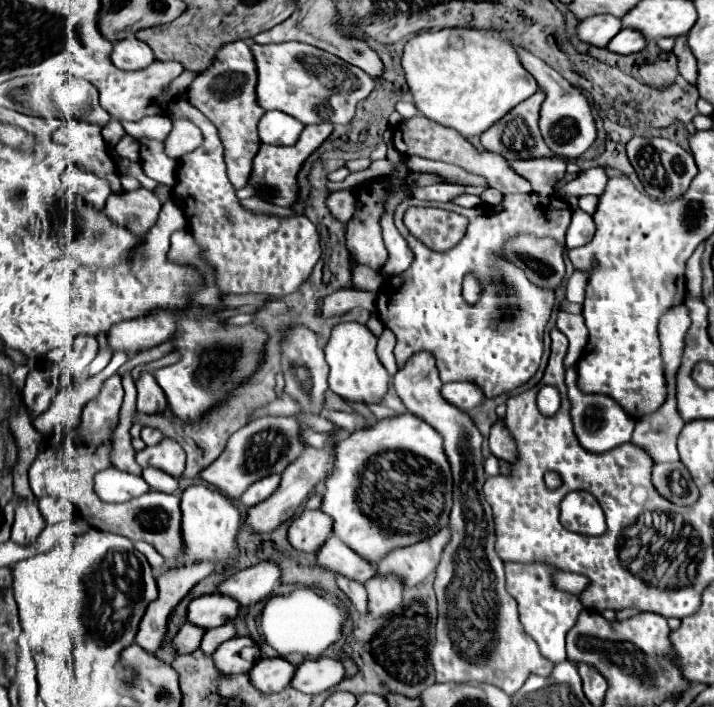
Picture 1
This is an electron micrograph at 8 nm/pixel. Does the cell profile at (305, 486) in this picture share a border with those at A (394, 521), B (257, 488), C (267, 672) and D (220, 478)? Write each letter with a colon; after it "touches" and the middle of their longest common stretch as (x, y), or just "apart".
A: touches (334, 463)
B: touches (269, 496)
C: apart
D: touches (293, 460)

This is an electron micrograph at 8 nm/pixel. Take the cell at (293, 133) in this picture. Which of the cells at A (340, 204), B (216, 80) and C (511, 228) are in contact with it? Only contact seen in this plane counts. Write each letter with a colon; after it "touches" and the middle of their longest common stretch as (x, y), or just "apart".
A: apart
B: touches (257, 128)
C: apart

